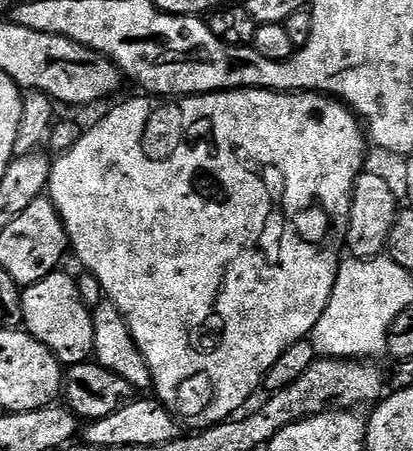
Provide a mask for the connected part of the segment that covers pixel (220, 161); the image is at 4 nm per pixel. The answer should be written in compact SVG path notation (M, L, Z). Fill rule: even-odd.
M232 89L225 93L203 93L192 97L183 97L177 103L162 103L159 109L149 109L146 106L145 96L134 97L131 101L126 101L123 105L118 105L107 117L102 117L91 129L87 128L83 132L82 138L72 147L72 151L61 154L50 166L50 184L48 186L48 196L52 204L56 207L58 217L62 221L62 227L66 234L68 249L71 254L78 256L81 268L85 272L92 274L100 283L105 300L109 304L115 305L120 311L120 315L128 323L128 331L132 331L132 339L136 347L140 347L140 355L148 363L152 371L152 386L157 400L161 401L163 407L169 413L173 413L179 422L187 421L194 431L208 429L212 425L218 425L222 421L231 420L234 413L254 392L263 388L263 381L266 373L274 363L297 341L304 341L309 338L311 331L320 323L320 315L324 315L324 307L328 307L328 299L332 299L332 287L336 283L340 256L338 248L341 250L346 236L346 225L350 221L350 204L354 194L354 184L359 175L364 171L362 165L366 161L366 145L368 138L363 126L357 117L346 108L340 101L333 97L323 97L320 93L273 93L270 89Z

